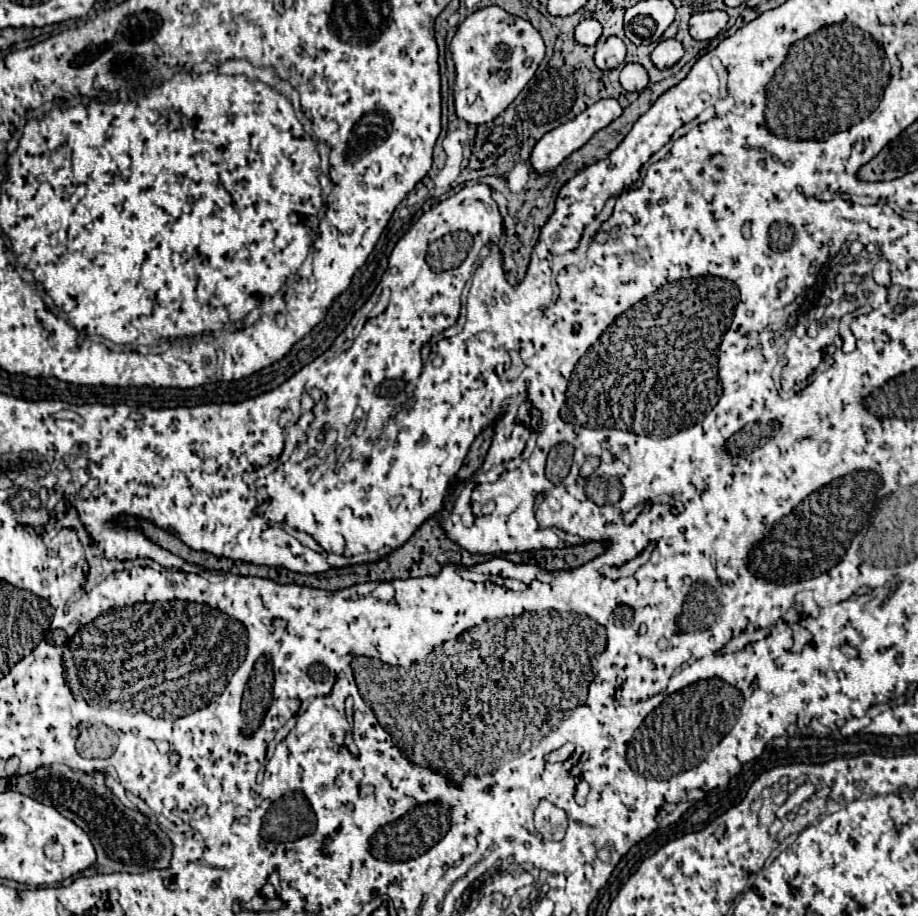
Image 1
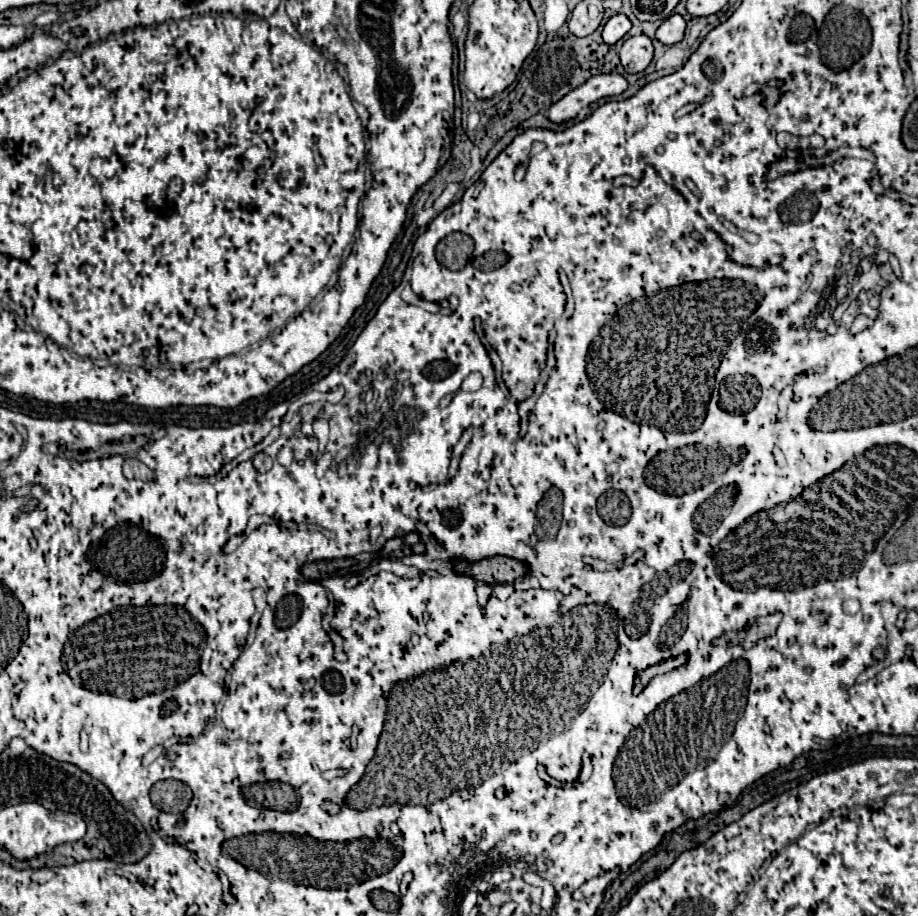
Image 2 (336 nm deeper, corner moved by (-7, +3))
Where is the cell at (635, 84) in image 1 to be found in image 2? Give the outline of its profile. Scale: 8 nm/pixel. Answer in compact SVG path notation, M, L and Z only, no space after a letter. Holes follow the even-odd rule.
M644 34L638 36L630 36L628 40L624 40L622 48L620 48L620 60L626 72L634 74L634 72L642 72L646 70L646 66L652 62L652 40Z

